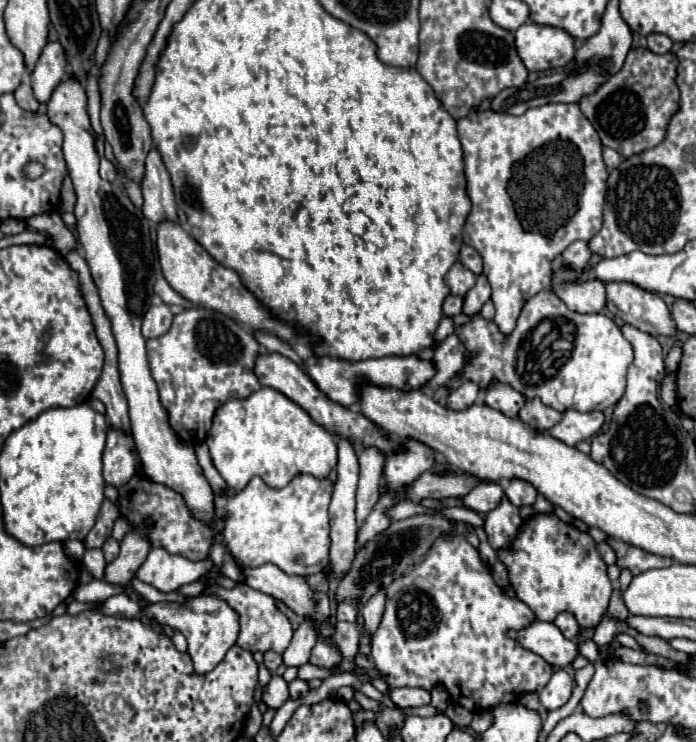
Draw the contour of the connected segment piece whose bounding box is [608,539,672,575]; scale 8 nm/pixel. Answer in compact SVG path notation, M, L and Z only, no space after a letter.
M610 539L608 543L610 543L612 549L616 551L618 567L620 567L620 569L628 567L628 569L632 571L632 575L638 575L640 571L648 571L648 569L654 569L654 567L670 567L670 565L672 565L672 559L646 553L646 551L642 551L642 549L638 549L638 547L628 545L628 543L614 541L614 539Z

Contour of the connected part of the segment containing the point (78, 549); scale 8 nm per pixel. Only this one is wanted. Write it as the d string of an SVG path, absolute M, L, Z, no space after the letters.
M70 539L70 541L66 541L66 551L68 551L68 555L72 555L72 559L82 559L84 549L86 549L84 543L78 541L78 539Z

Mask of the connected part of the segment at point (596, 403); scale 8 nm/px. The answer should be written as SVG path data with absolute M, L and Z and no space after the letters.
M540 291L534 295L520 313L518 325L510 337L500 335L494 321L484 317L472 317L464 325L454 325L454 335L464 343L468 353L472 355L472 363L464 367L464 377L478 383L480 389L486 389L492 379L498 379L500 383L508 383L516 387L524 397L540 397L544 405L554 407L558 411L566 411L566 407L558 401L558 391L568 385L574 387L574 401L572 409L576 411L604 411L618 403L618 399L624 395L626 387L626 371L632 363L632 345L624 339L620 327L606 317L604 313L594 315L580 315L570 311L554 291Z

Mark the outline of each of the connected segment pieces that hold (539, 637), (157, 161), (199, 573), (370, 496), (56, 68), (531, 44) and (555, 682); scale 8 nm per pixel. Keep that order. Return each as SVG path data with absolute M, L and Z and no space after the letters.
M534 619L528 627L512 631L510 637L554 667L566 667L578 657L578 645L570 639L564 639L554 623Z
M152 149L146 159L146 175L142 183L142 193L144 193L142 213L146 219L150 219L156 225L162 221L178 223L170 175L156 149Z
M154 547L146 557L146 561L142 563L142 567L136 571L136 577L162 593L170 593L182 585L198 581L212 569L214 563L210 557L190 561L182 555L168 553L164 547Z
M366 447L360 453L360 481L356 493L356 521L364 523L364 515L372 511L380 497L380 483L386 455L378 447Z
M48 43L40 59L36 61L36 67L30 71L30 85L32 95L40 103L48 103L52 91L62 83L64 79L64 49L60 43Z
M524 23L516 33L516 49L528 71L560 69L576 53L574 37L558 27Z
M558 669L548 681L548 685L540 691L540 703L546 707L546 711L554 711L570 699L572 687L574 687L572 677L564 669Z

